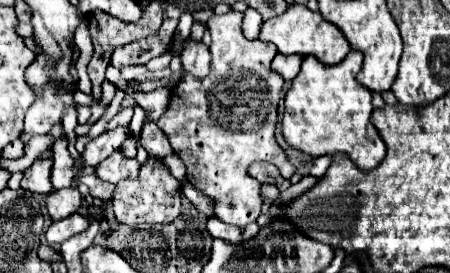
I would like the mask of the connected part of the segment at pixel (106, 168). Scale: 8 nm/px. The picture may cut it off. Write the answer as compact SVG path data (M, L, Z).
M116 150L112 156L108 156L106 160L102 160L102 162L96 166L96 174L98 174L102 180L110 182L110 184L118 184L120 180L126 180L126 178L138 178L138 174L140 174L140 164L138 164L136 158L134 158L134 160L128 160L128 158L124 158L124 156Z

